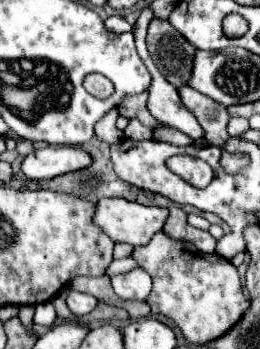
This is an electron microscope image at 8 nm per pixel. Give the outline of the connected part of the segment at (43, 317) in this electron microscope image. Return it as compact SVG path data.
M49 302L42 303L36 305L33 321L35 324L39 324L39 326L49 328L49 326L53 326L53 324L55 324L56 317L57 314L54 306Z

